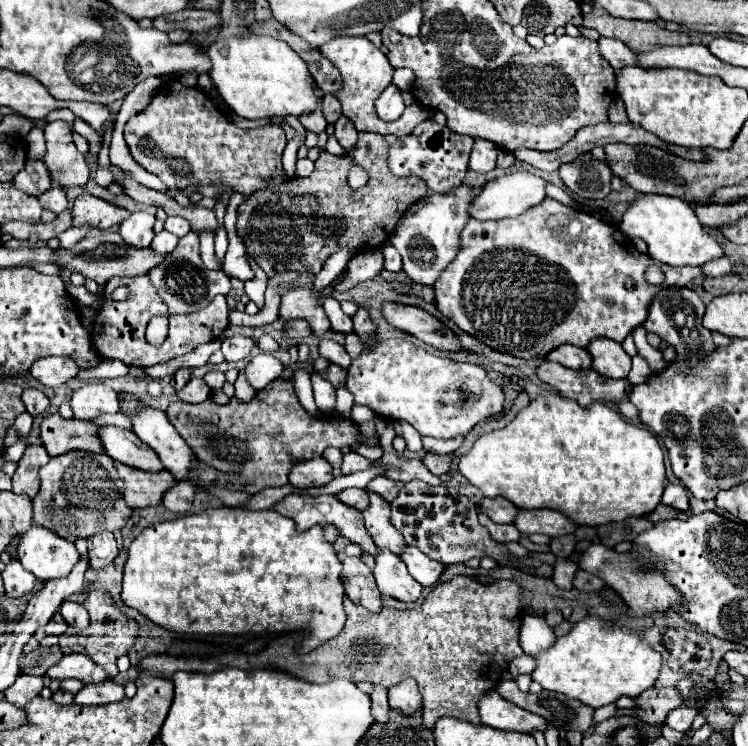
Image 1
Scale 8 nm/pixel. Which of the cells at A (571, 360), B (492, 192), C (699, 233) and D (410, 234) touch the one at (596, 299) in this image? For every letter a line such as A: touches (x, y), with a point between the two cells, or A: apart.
A: touches (562, 345)
B: touches (510, 217)
C: touches (622, 232)
D: touches (455, 256)

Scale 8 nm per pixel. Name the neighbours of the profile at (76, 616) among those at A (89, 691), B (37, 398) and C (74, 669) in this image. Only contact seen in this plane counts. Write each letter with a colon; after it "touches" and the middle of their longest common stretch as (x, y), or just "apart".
A: apart
B: apart
C: apart

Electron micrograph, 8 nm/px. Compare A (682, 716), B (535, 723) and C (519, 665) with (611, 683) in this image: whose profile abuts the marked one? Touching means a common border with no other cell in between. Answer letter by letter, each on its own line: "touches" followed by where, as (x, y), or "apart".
A: apart
B: apart
C: touches (535, 666)

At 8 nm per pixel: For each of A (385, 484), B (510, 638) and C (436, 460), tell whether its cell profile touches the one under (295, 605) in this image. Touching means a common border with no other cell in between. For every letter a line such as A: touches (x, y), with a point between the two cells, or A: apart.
A: apart
B: touches (329, 638)
C: apart

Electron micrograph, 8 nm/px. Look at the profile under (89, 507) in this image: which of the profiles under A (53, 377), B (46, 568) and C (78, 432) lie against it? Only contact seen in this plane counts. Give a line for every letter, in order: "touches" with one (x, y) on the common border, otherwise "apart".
A: apart
B: touches (53, 532)
C: touches (80, 450)

